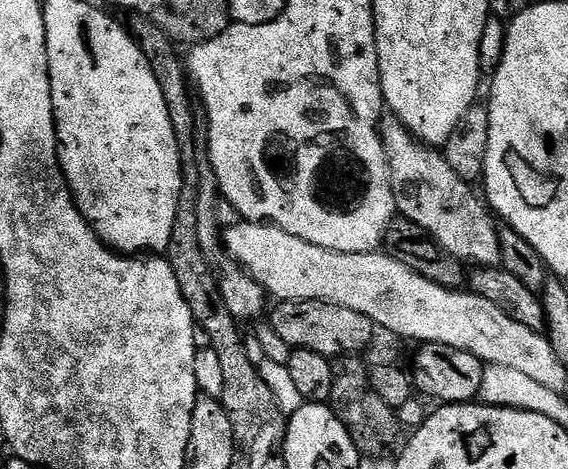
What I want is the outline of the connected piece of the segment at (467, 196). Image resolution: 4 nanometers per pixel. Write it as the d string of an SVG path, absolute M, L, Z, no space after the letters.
M395 118L382 119L381 141L387 154L398 213L433 237L452 259L482 268L500 265L499 228L493 225L494 217L486 201L473 193L474 185L459 178L436 147L416 140Z

